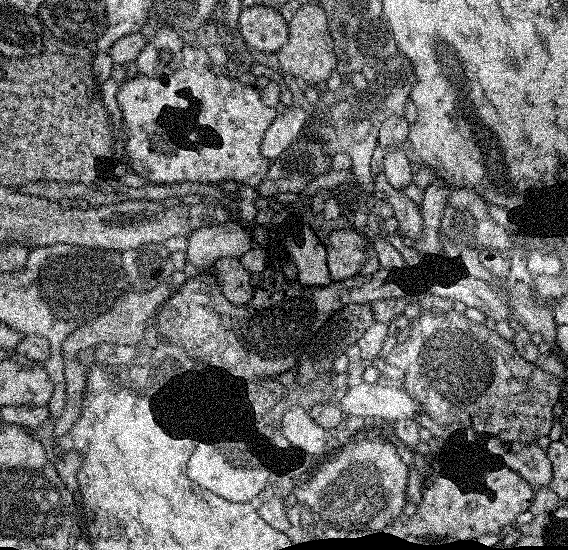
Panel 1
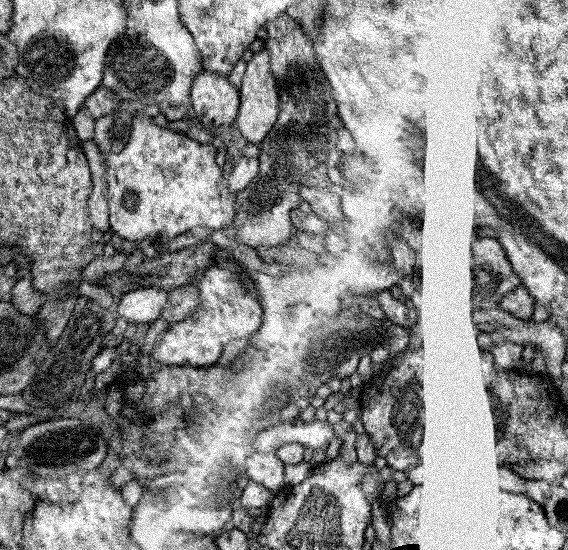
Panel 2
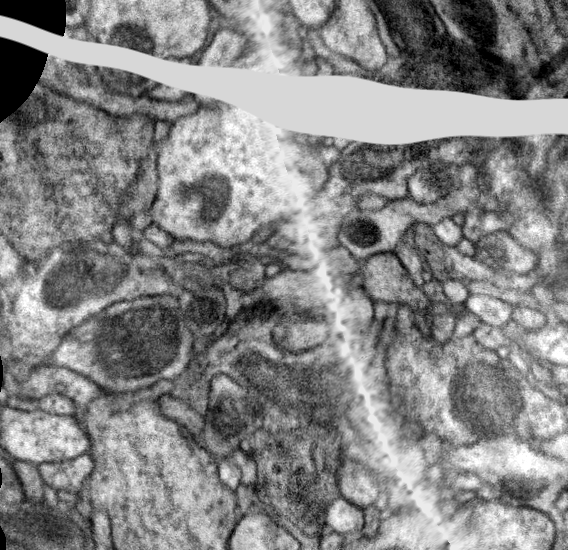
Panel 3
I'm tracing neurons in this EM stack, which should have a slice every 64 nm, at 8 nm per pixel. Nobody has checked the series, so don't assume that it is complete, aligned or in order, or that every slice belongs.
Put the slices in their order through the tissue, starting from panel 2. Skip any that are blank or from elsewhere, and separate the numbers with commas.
2, 1, 3

